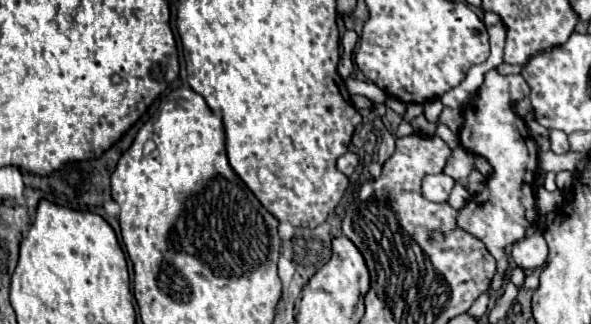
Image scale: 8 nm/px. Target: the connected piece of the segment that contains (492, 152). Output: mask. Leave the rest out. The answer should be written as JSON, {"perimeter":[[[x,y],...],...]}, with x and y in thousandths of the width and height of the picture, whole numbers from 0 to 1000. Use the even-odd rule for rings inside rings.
{"perimeter":[[[829,216],[819,228],[819,253],[809,272],[809,290],[802,296],[802,309],[785,333],[785,389],[778,395],[775,420],[778,420],[778,444],[792,463],[802,469],[805,481],[819,481],[829,512],[836,519],[836,537],[829,543],[829,568],[826,580],[819,580],[819,593],[812,593],[809,605],[799,605],[799,617],[778,648],[775,660],[775,698],[788,716],[795,716],[799,728],[812,735],[822,765],[832,778],[832,790],[843,802],[843,840],[832,864],[832,889],[843,889],[849,877],[849,864],[856,858],[856,784],[853,765],[883,741],[893,716],[897,698],[904,698],[910,654],[904,636],[904,537],[910,519],[910,444],[904,438],[904,426],[897,420],[887,370],[876,358],[873,346],[873,321],[890,302],[897,290],[897,265],[890,265],[890,247],[880,228],[846,228],[839,216]]]}

